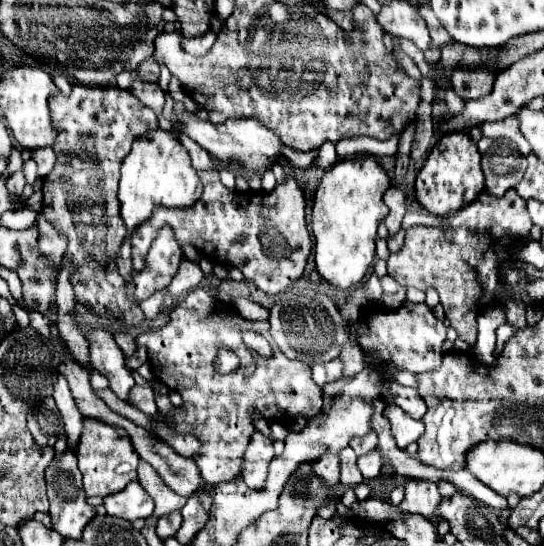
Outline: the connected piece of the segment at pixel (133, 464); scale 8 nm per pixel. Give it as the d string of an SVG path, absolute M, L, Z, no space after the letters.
M84 419L84 429L80 443L76 447L78 457L78 469L84 477L84 491L88 497L92 495L112 495L116 491L122 491L130 481L136 481L136 467L138 467L138 453L132 447L132 441L128 433L120 427L106 425L96 419Z

